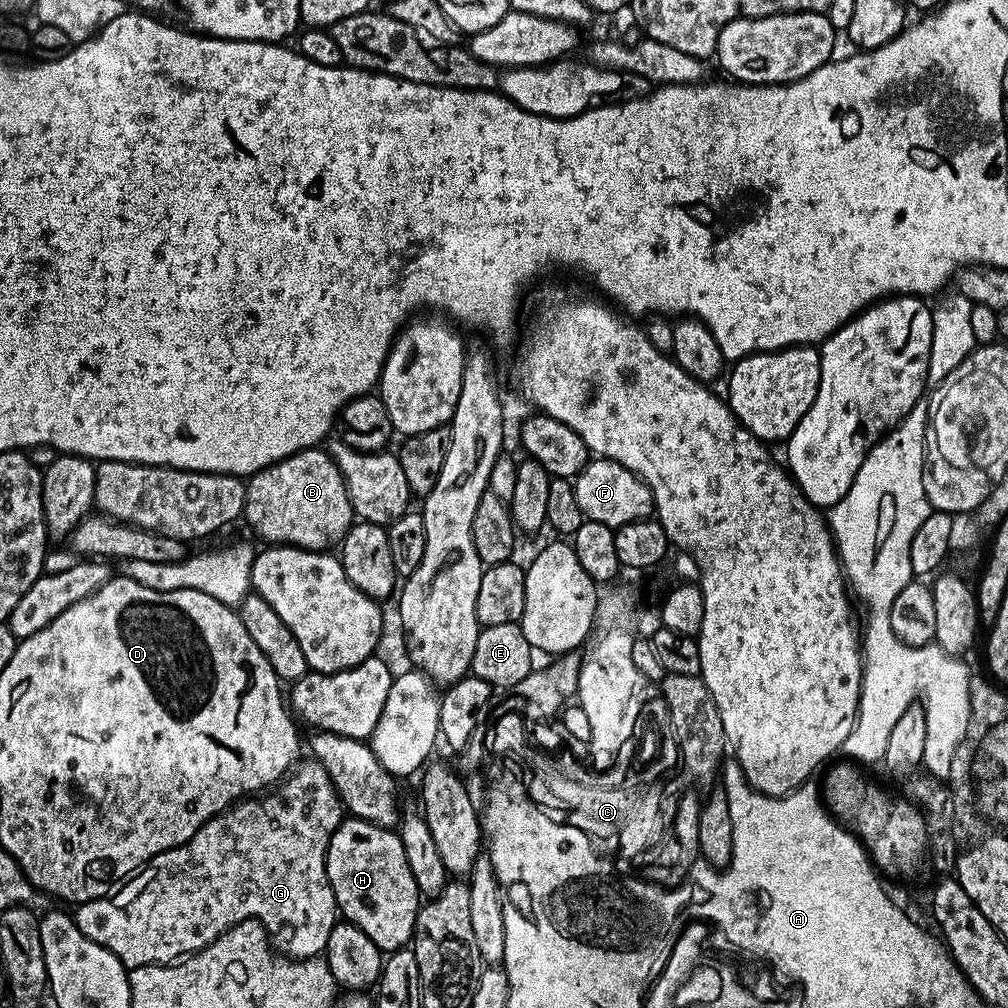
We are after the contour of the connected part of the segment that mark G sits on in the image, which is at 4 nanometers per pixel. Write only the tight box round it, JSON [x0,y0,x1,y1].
[74,758,346,970]

